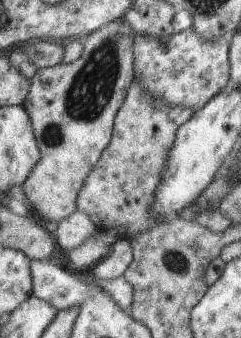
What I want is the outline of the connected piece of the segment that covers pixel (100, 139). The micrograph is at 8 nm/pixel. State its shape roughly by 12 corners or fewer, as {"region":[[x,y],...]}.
{"region":[[124,18],[24,106],[42,160],[20,186],[44,222],[78,212],[136,80]]}

